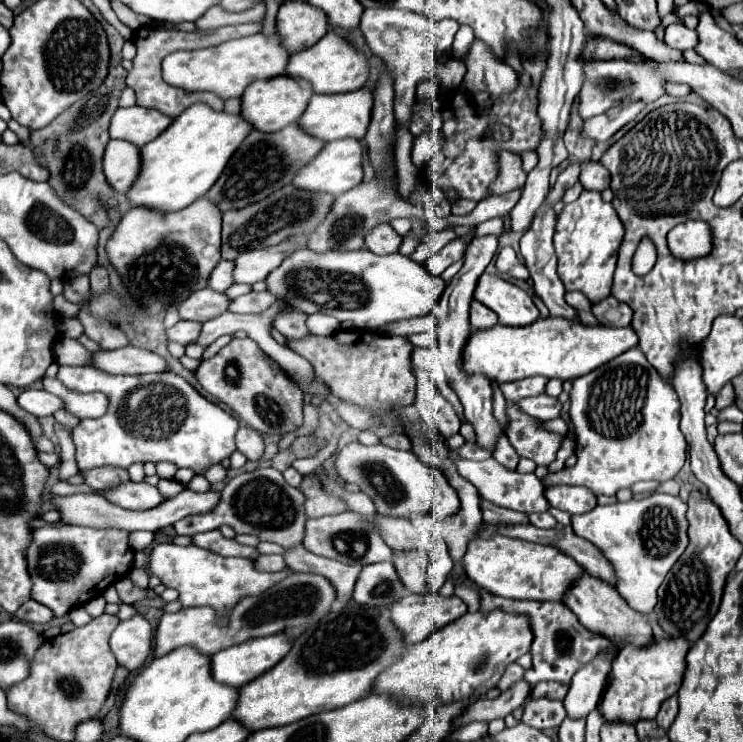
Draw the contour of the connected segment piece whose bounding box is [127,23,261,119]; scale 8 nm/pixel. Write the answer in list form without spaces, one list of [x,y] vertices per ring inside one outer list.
[[[243,23],[243,25],[227,25],[227,27],[219,27],[215,29],[213,35],[205,37],[199,33],[185,33],[185,31],[175,31],[175,33],[163,33],[161,29],[137,29],[133,43],[137,45],[137,55],[133,59],[133,69],[127,75],[127,87],[131,87],[137,95],[137,105],[145,107],[145,109],[159,109],[163,115],[175,119],[179,117],[189,105],[195,103],[205,103],[215,111],[223,109],[223,101],[219,97],[215,97],[213,93],[189,93],[177,87],[167,85],[161,79],[161,61],[163,57],[167,57],[173,51],[195,51],[195,49],[205,49],[205,47],[215,47],[221,45],[223,41],[229,39],[237,39],[237,37],[245,37],[245,35],[253,35],[261,31],[261,23]]]

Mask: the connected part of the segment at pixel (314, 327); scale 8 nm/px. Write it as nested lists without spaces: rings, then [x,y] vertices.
[[[311,315],[307,319],[307,327],[313,335],[333,335],[337,333],[341,327],[341,323],[335,317],[327,317],[327,315]]]

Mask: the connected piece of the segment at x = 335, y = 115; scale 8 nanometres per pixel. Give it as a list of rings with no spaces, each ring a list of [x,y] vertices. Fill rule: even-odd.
[[[359,89],[355,93],[339,93],[339,97],[319,97],[317,93],[311,97],[305,113],[299,117],[297,125],[311,137],[329,143],[345,137],[363,139],[371,119],[371,91]]]

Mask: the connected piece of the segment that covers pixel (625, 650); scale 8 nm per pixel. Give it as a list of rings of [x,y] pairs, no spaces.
[[[665,639],[655,641],[647,647],[621,647],[619,655],[613,659],[613,667],[607,677],[607,689],[599,703],[599,713],[605,723],[629,723],[635,725],[643,719],[655,719],[665,699],[675,695],[681,687],[685,671],[685,655],[689,651],[687,641]]]

